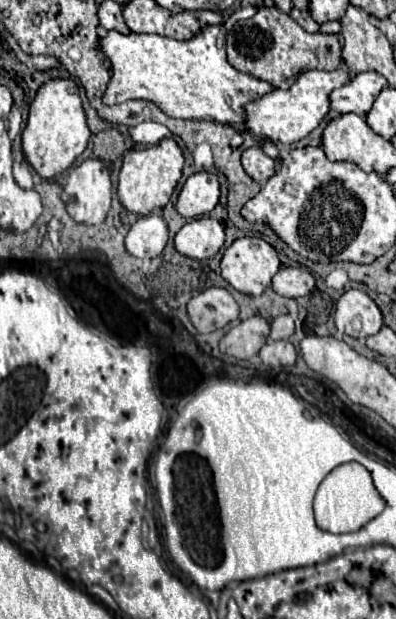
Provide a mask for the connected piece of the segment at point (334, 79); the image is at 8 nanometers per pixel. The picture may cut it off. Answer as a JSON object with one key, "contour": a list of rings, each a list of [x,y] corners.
{"contour":[[[345,69],[335,71],[307,71],[303,73],[287,91],[275,89],[273,93],[267,93],[263,99],[253,101],[253,105],[247,105],[247,127],[249,133],[263,135],[271,139],[273,143],[295,143],[307,137],[313,129],[319,127],[319,123],[329,113],[329,95],[333,89],[339,89],[351,81],[349,73]]]}

